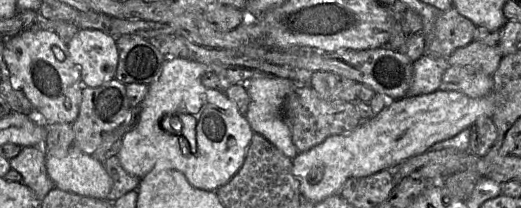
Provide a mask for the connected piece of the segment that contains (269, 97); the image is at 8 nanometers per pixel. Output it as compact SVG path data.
M253 78L242 83L249 96L249 106L245 118L256 134L262 135L271 144L278 148L286 157L293 159L298 150L292 142L290 128L282 115L282 108L286 97L294 89L294 84L283 78Z

